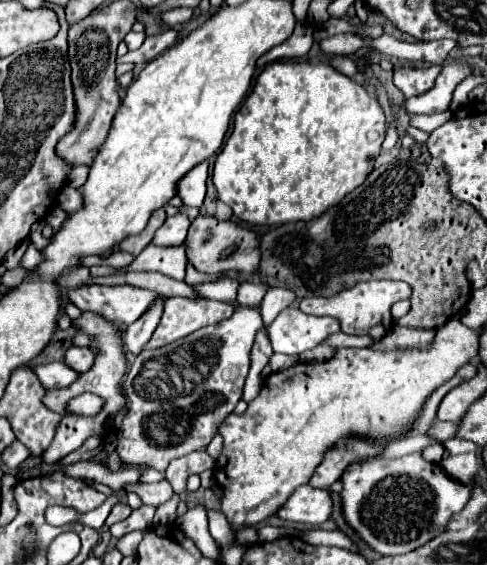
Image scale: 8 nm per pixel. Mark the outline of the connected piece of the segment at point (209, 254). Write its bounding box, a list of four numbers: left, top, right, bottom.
[184,214,260,274]

